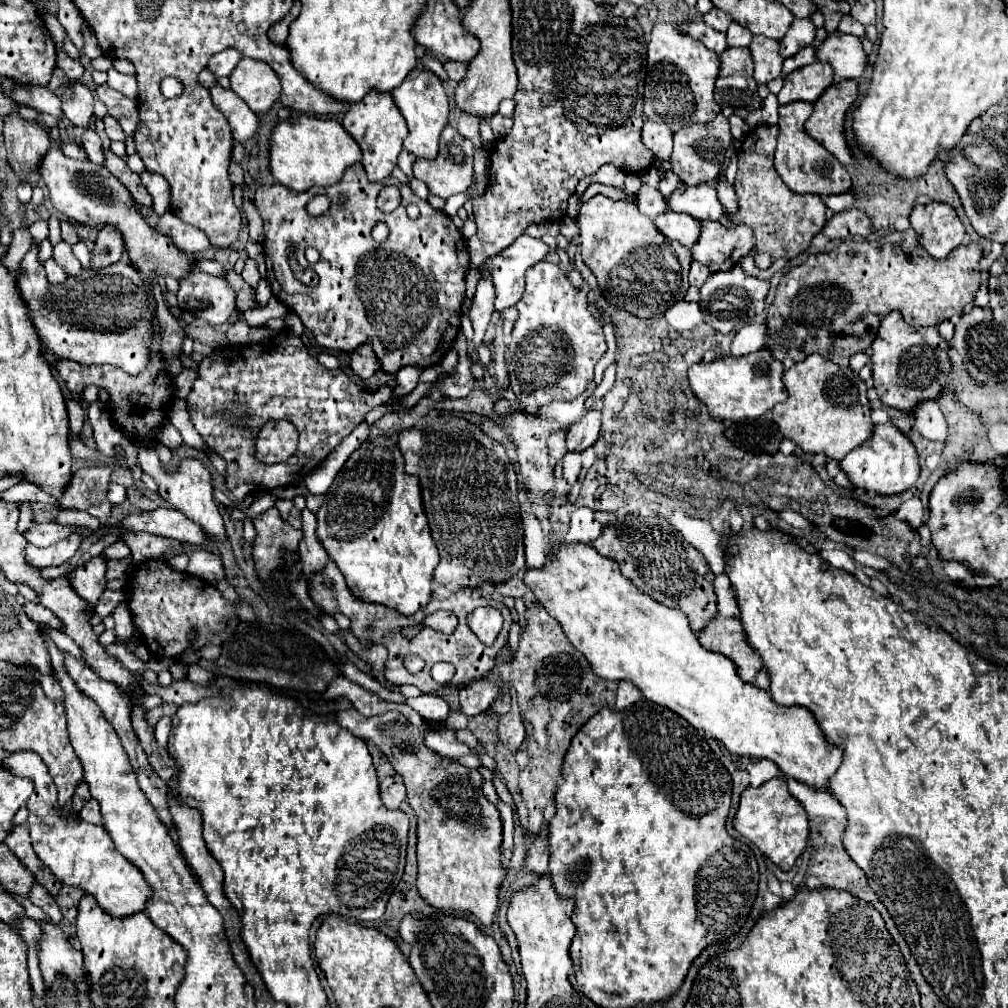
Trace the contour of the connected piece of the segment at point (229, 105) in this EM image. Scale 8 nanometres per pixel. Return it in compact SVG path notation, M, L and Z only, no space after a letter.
M215 82L215 86L211 86L209 92L213 98L213 106L227 118L235 134L235 140L243 142L251 138L257 130L257 116L249 110L249 106L245 106L245 102L241 102L237 94L233 94L231 90L221 88L219 82Z

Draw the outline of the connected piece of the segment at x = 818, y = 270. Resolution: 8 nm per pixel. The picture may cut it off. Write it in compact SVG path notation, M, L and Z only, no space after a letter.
M909 228L907 232L891 232L875 242L841 242L839 246L835 246L831 252L819 252L819 254L813 254L809 256L803 264L791 268L779 282L779 288L777 288L777 294L775 294L775 300L771 302L771 306L767 308L767 340L765 340L765 348L773 354L775 360L785 360L785 358L791 358L795 362L801 362L805 360L809 354L817 352L821 354L825 360L831 360L833 364L839 364L839 366L847 366L849 364L849 358L857 352L865 352L873 338L875 338L875 332L877 332L877 326L881 322L881 318L885 318L885 314L893 312L893 310L899 310L903 314L903 320L911 326L937 326L941 324L943 320L949 320L953 318L953 314L961 314L963 306L973 302L979 286L983 284L985 280L985 274L979 272L979 260L981 260L983 252L977 244L967 244L967 246L959 246L955 248L947 258L941 258L941 260L933 260L929 258L929 254L925 254L925 250L921 250L919 242L917 242L917 234L913 234L913 230Z

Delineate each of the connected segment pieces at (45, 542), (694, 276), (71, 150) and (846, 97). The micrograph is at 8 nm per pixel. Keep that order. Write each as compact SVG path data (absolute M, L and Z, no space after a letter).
M51 522L51 524L33 524L33 526L27 528L25 538L27 538L27 542L31 542L35 546L47 548L53 542L59 542L61 538L67 538L71 534L71 530L73 530L71 526L57 526L55 522Z
M693 260L693 262L691 262L691 270L689 270L689 284L699 288L709 274L711 274L711 272L709 272L703 264L699 264L697 260Z
M65 142L65 144L61 144L61 150L63 150L63 154L69 156L69 158L85 160L85 152L81 150L81 146L77 146L77 144L73 144L73 142Z
M843 80L831 84L815 102L813 114L805 122L805 132L827 148L843 166L853 164L851 150L847 148L843 136L843 118L847 108L857 98L857 84L853 80Z

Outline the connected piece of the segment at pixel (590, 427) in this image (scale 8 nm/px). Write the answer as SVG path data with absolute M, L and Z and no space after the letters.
M591 408L577 424L573 424L567 432L567 450L569 452L583 452L597 442L601 428L601 410Z

